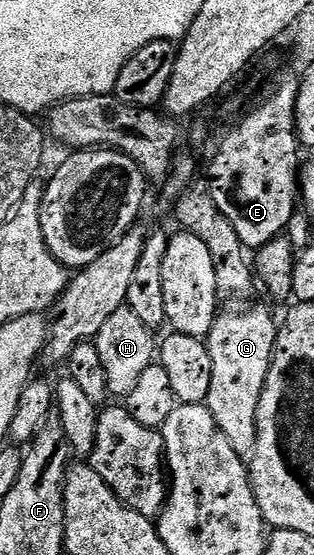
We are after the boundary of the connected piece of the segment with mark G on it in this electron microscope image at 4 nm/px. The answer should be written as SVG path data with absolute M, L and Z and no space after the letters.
M257 305L222 313L207 335L211 356L211 392L207 405L223 436L231 440L231 448L246 460L252 459L255 452L259 398L263 396L279 329L278 319L273 319L272 312Z

